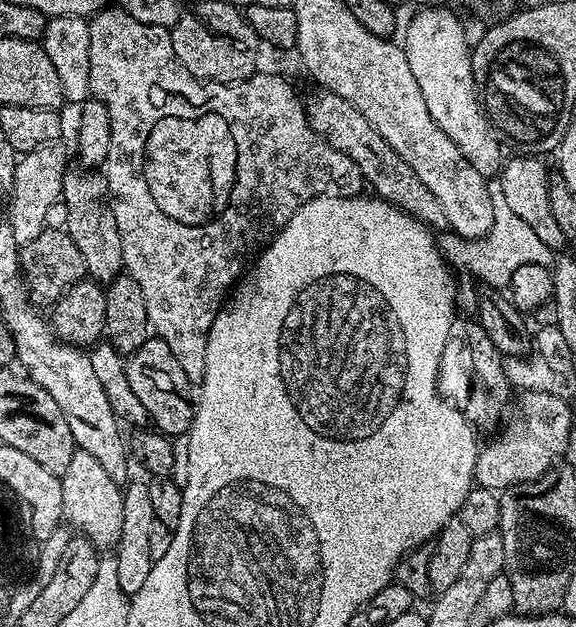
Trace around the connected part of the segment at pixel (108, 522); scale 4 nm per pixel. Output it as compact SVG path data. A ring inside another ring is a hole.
M75 450L68 469L60 476L62 481L63 520L79 536L85 536L98 549L113 549L118 546L120 525L124 521L123 488L108 477L107 470L96 461L95 457L82 450Z

